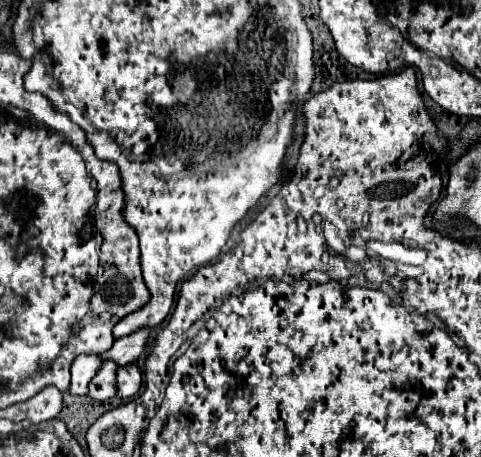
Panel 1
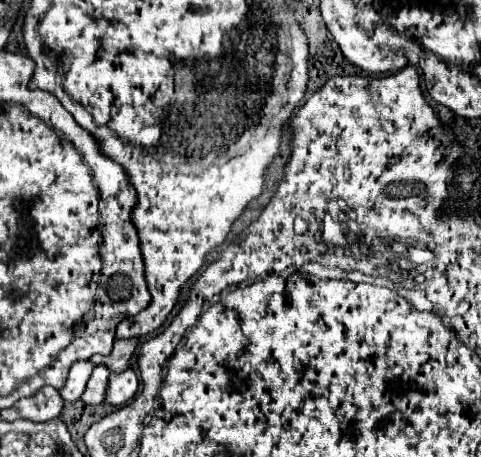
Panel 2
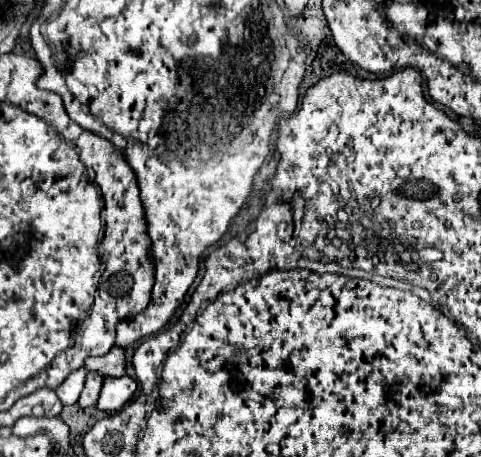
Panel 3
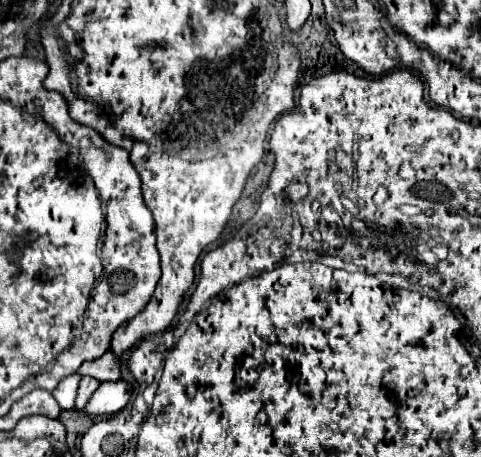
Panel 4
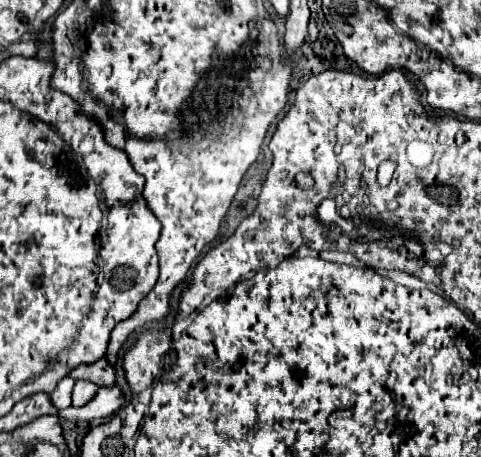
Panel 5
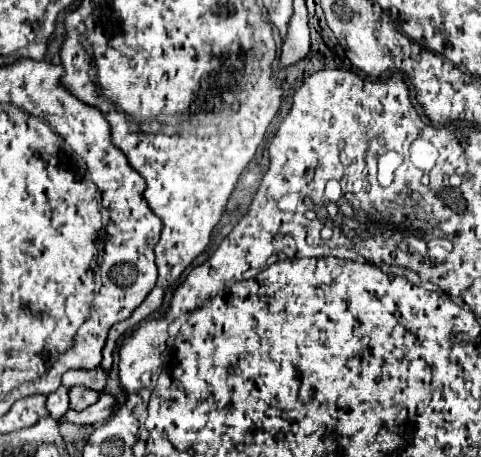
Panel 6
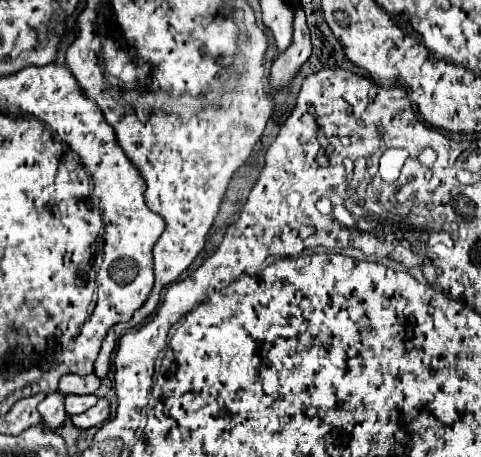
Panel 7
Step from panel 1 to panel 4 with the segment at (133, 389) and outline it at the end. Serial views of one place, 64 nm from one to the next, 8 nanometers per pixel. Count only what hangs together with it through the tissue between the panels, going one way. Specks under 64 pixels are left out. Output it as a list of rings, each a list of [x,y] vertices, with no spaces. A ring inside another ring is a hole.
[[[116,380],[116,382],[104,382],[100,388],[94,392],[92,400],[84,408],[88,414],[116,414],[122,410],[132,396],[132,384],[126,380]]]

